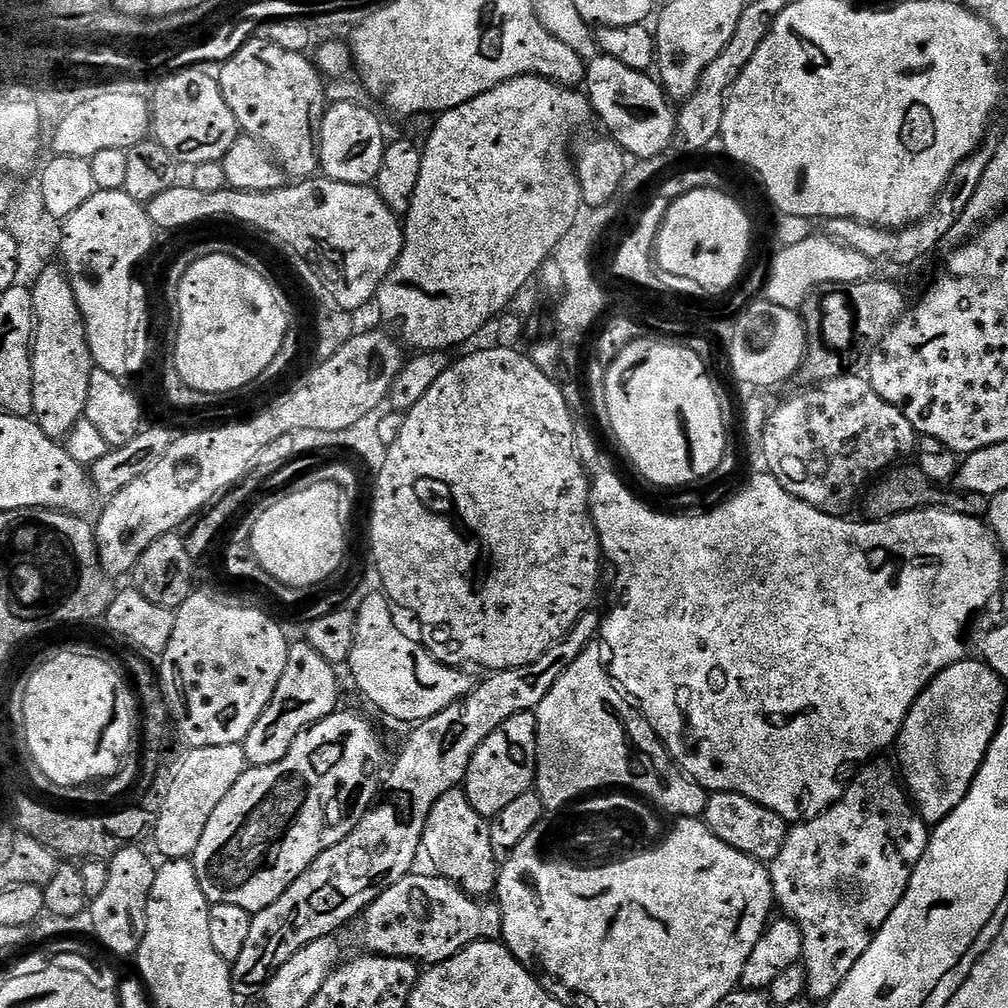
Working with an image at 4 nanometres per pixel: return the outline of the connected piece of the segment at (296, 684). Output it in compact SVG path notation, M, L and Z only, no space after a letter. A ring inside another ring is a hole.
M306 642L289 643L286 670L258 722L246 734L244 739L244 753L249 765L254 768L270 766L286 758L290 746L294 746L294 738L311 726L317 724L322 718L337 711L340 700L340 684L336 681L337 669L329 660L322 658L314 646Z

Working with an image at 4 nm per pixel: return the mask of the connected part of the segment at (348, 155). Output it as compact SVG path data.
M350 102L333 104L325 111L318 129L319 171L334 182L371 185L382 170L386 147L384 128L372 108L352 105Z

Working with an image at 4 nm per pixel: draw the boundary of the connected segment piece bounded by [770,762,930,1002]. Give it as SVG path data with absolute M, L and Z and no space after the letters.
M880 762L865 763L856 775L848 781L848 788L844 791L844 797L834 806L827 808L818 818L789 827L788 837L778 854L778 858L770 861L772 894L775 903L778 905L779 911L781 908L784 911L781 913L787 919L793 920L802 930L802 950L804 951L802 967L806 973L806 988L810 996L812 992L813 998L820 1000L820 1002L827 1001L828 997L833 996L838 990L838 986L842 986L846 974L850 974L850 970L854 970L854 962L858 962L858 958L862 958L862 954L866 954L874 933L883 926L886 918L890 918L894 906L898 906L898 902L906 894L906 886L928 845L929 825L925 824L923 818L920 817L920 813L916 811L903 783L898 779L897 769L893 765L892 769L888 764L876 763Z

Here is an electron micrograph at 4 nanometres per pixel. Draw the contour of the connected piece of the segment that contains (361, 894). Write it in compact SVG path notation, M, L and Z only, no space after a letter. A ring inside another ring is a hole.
M592 610L583 612L576 625L564 635L563 640L559 640L557 644L546 649L534 662L526 666L508 668L505 672L492 672L489 680L484 680L481 684L479 681L468 695L455 700L450 706L446 706L446 710L434 714L429 720L419 721L413 727L416 729L409 734L408 741L405 742L404 749L400 752L400 757L393 762L392 769L390 769L390 764L387 769L388 776L386 772L383 777L382 791L378 799L360 819L358 826L354 826L351 834L342 838L338 846L330 846L330 850L322 853L290 885L286 894L282 894L282 898L278 898L273 904L253 915L250 922L250 935L246 937L246 946L242 949L242 954L238 954L238 958L230 966L232 982L237 989L256 987L259 989L267 984L276 970L281 968L287 960L294 958L294 954L298 954L302 946L323 936L339 933L338 930L343 924L350 923L351 925L360 913L377 900L386 889L394 886L394 882L398 882L415 869L412 867L416 864L416 855L418 857L421 855L426 822L430 818L430 810L434 802L442 798L442 794L459 789L463 785L470 762L480 743L495 728L502 726L506 718L536 709L542 702L542 698L546 698L550 686L554 686L554 682L558 682L561 674L583 654L585 648L597 639L602 620L594 613L595 611Z

